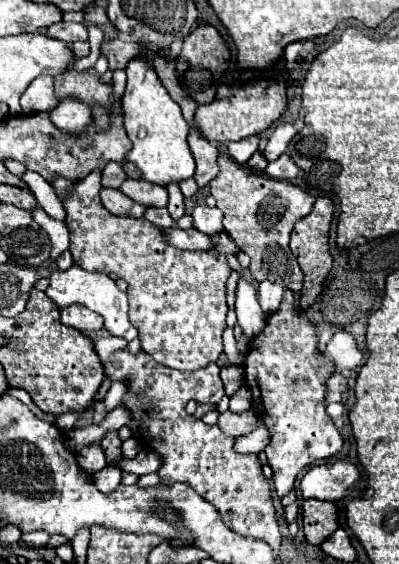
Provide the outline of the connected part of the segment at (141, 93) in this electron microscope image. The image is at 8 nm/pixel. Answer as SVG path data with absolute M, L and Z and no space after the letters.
M141 55L127 65L127 89L123 93L123 111L125 111L125 129L133 143L133 149L127 153L127 161L135 163L143 173L143 179L159 185L169 181L183 181L193 177L195 159L187 145L189 123L183 119L181 107L171 99L161 79L155 73L155 67Z

